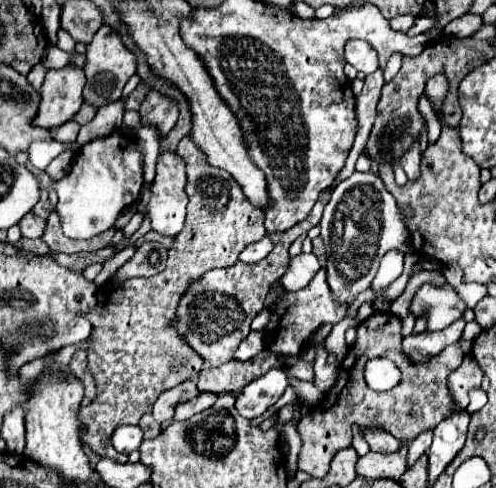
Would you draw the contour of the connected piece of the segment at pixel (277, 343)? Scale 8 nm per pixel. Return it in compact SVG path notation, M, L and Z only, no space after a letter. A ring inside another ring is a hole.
M321 269L315 275L315 279L309 283L309 287L305 287L301 291L289 292L281 286L276 303L269 307L269 313L271 313L269 323L263 329L265 347L267 347L267 351L271 351L275 355L301 355L305 351L305 347L309 345L313 333L319 329L319 325L339 323L345 317L345 311L347 311L347 305L337 303L331 295L325 269Z

